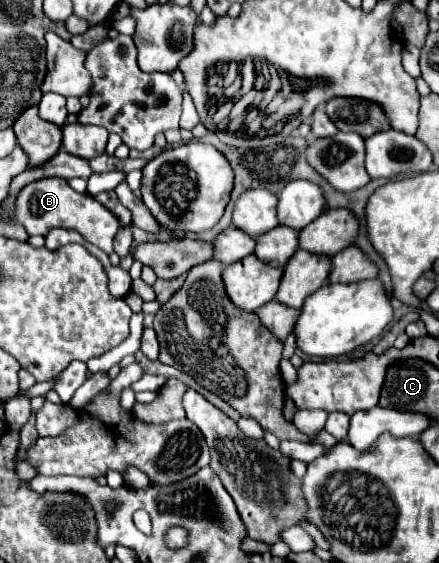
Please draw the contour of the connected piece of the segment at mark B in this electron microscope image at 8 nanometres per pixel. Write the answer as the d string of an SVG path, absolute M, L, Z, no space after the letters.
M58 177L28 183L18 195L16 219L26 227L28 235L46 235L54 227L78 229L86 241L98 245L106 253L112 253L112 241L120 229L120 221L112 215L112 211L100 205L92 195L76 193L64 179Z

